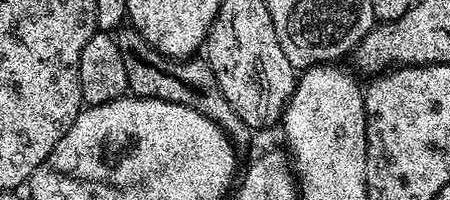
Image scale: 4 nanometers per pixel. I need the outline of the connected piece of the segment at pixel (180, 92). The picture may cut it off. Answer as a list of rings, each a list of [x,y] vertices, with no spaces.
[[[124,26],[115,33],[118,51],[122,54],[122,63],[126,66],[128,90],[133,96],[156,96],[166,102],[178,102],[182,106],[190,106],[190,110],[198,110],[206,118],[227,132],[233,144],[243,146],[248,140],[250,129],[248,125],[234,114],[230,102],[222,94],[222,86],[218,86],[218,78],[214,78],[214,70],[204,58],[185,58],[174,60],[160,55],[142,34],[131,26]]]

